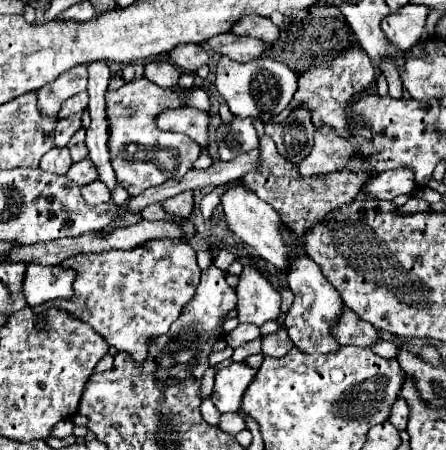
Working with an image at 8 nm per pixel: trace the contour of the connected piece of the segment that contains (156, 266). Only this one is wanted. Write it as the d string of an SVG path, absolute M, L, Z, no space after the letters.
M168 237L146 241L130 251L102 251L70 257L60 265L76 271L74 295L68 301L50 301L48 305L32 307L36 317L44 319L50 307L66 309L66 313L72 313L72 317L100 333L108 345L128 353L138 363L148 359L148 345L168 333L200 283L200 267L192 245Z

